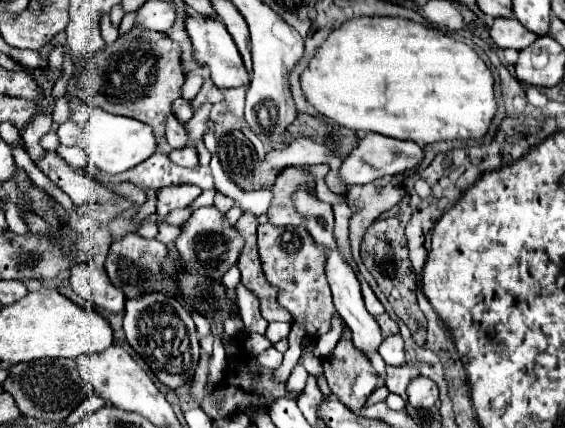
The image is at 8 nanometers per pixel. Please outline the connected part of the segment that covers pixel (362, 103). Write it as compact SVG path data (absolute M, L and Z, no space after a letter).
M388 16L354 18L336 28L304 70L302 90L318 114L334 124L396 140L412 140L420 146L440 140L484 138L498 108L494 100L494 76L468 44L418 22Z

